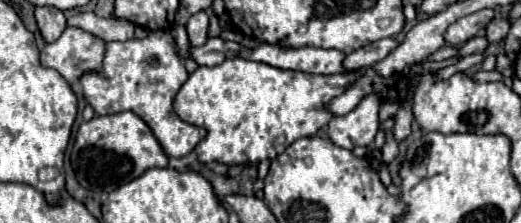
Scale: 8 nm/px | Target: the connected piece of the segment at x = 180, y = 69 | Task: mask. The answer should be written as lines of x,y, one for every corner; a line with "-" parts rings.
152,31
144,39
106,43
102,71
84,73
80,77
80,83
84,87
84,99
92,105
92,109
98,115
134,111
152,129
166,155
184,157
206,135
202,127
182,121
172,109
172,99
186,79
188,79
188,71
176,53
170,31

